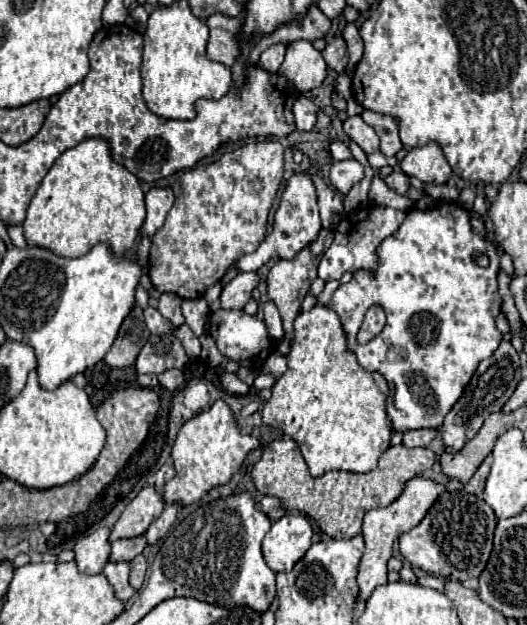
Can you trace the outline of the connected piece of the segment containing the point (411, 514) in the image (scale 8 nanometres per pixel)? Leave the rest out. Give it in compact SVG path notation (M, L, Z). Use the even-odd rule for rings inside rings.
M412 478L406 484L404 492L400 494L400 498L396 502L392 502L386 508L376 508L376 510L366 512L364 526L362 526L362 536L366 540L366 550L364 550L364 556L362 556L360 566L358 566L358 598L356 598L356 602L358 600L368 600L376 586L388 582L388 568L386 568L386 564L392 558L394 542L398 540L400 534L404 534L410 528L414 528L422 520L422 516L426 516L428 508L434 504L434 500L442 492L444 492L442 484L436 484L436 482L426 480L426 478Z

